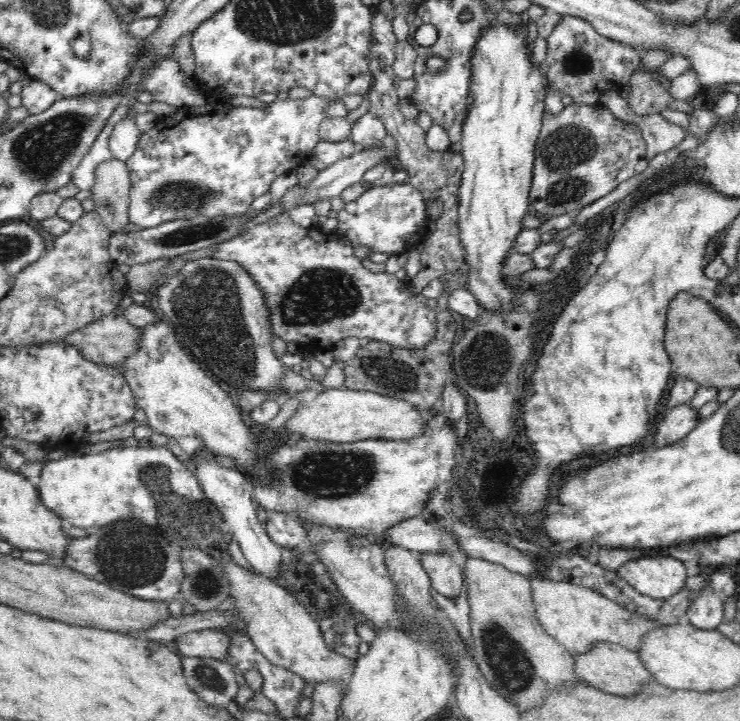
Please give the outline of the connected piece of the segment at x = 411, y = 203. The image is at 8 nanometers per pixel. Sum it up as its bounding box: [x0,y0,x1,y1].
[338,182,430,255]

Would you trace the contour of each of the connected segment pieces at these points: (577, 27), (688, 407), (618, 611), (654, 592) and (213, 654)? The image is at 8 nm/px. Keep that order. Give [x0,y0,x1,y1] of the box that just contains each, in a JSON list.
[[539,15,641,114],[652,402,701,448],[531,579,665,656],[617,556,688,598],[172,629,231,660]]

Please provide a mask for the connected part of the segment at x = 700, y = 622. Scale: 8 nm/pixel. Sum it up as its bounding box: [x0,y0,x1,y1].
[688,583,724,629]

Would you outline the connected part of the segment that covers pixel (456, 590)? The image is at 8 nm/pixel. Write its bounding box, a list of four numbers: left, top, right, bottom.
[421,552,464,598]

